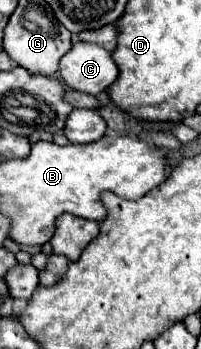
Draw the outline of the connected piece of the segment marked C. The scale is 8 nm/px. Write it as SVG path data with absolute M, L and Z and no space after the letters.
M75 41L71 51L59 63L63 83L87 95L99 95L119 75L111 53L93 43Z

